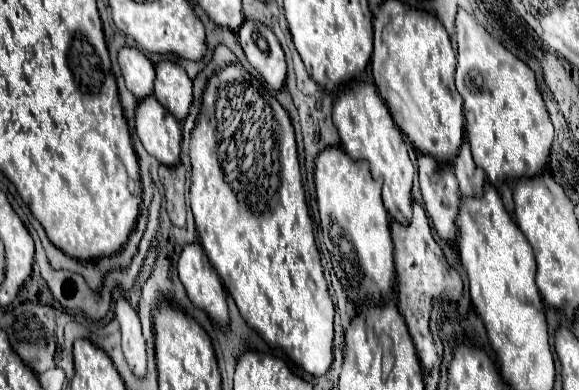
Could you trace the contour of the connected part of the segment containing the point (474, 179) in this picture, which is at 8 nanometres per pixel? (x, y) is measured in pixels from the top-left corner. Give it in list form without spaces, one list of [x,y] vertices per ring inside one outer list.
[[[464,141],[454,163],[452,163],[452,169],[458,177],[458,183],[460,183],[460,193],[470,197],[470,195],[478,195],[482,191],[482,185],[484,185],[484,177],[482,177],[482,171],[478,169],[478,165],[472,161],[472,153],[468,149],[468,143]]]

